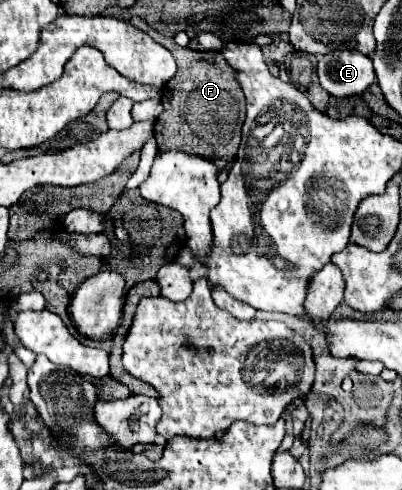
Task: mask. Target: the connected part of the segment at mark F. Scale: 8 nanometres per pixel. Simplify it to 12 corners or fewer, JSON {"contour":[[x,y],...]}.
{"contour":[[158,33],[176,75],[154,125],[160,151],[226,171],[246,119],[232,67]]}

